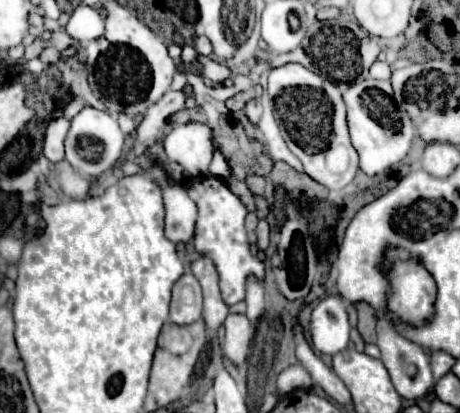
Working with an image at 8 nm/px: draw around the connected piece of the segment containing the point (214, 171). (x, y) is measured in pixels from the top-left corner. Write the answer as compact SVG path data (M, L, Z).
M217 149L217 153L213 155L213 161L211 161L211 165L209 165L209 173L211 173L211 175L217 175L217 177L223 177L223 179L229 179L229 177L231 177L231 169L229 169L229 165L227 165L227 161L225 161L225 157L221 155L219 149Z

